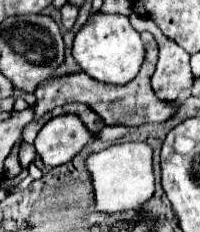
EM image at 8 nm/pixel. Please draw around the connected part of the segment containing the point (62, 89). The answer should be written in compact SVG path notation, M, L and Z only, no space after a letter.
M149 31L141 33L141 39L147 47L147 59L145 65L141 67L139 77L133 79L133 83L129 85L105 85L101 81L93 81L87 73L71 73L71 75L61 75L61 77L51 77L47 81L43 81L37 91L37 107L35 107L35 119L39 121L45 113L53 111L59 105L65 103L83 103L89 109L93 109L103 121L105 125L127 125L127 127L139 127L145 123L161 123L167 121L173 115L175 103L167 103L167 101L159 101L157 95L151 89L151 75L155 71L157 65L157 41L153 39L153 35Z

